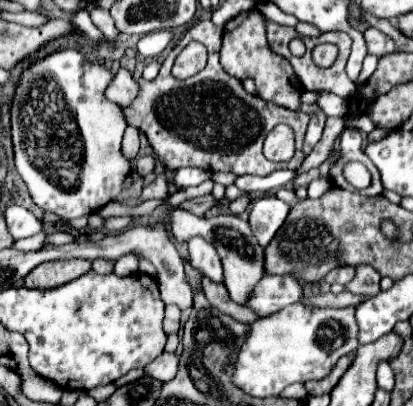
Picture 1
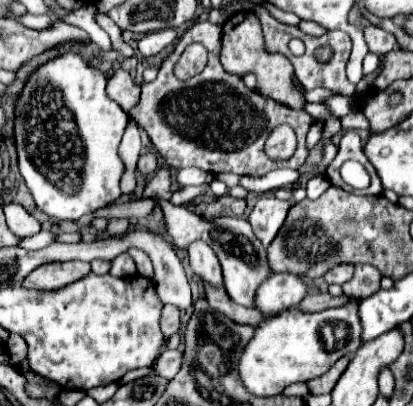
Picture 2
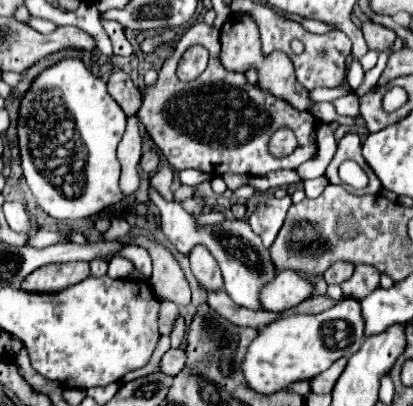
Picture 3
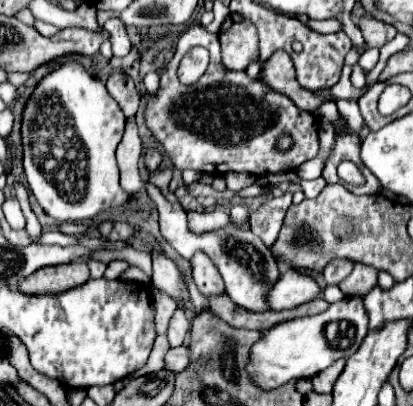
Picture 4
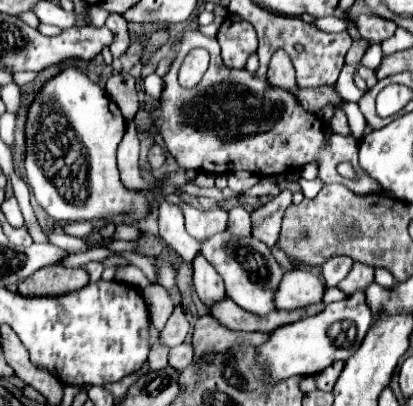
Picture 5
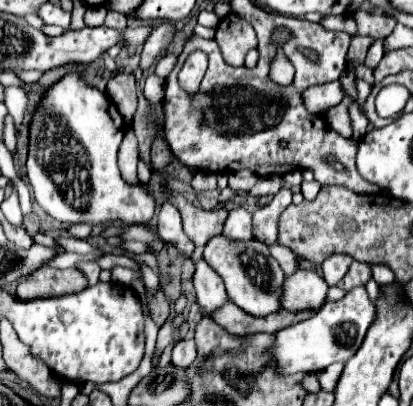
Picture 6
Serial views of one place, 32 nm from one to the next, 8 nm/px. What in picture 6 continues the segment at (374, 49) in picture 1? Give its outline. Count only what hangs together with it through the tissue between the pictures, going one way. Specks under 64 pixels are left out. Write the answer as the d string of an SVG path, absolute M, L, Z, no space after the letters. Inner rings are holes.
M358 12L358 14L354 14L354 20L358 24L358 34L360 36L370 36L374 40L390 36L394 26L396 26L396 20L392 20L386 14L380 14L380 12L370 12L370 14L368 12Z

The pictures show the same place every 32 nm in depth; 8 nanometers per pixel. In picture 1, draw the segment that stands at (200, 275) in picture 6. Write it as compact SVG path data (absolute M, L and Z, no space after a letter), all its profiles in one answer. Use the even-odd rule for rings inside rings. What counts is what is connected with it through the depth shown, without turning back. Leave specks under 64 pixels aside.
M196 236L188 242L190 246L190 262L202 274L208 276L212 282L222 282L222 262L216 248L206 242L204 238Z

